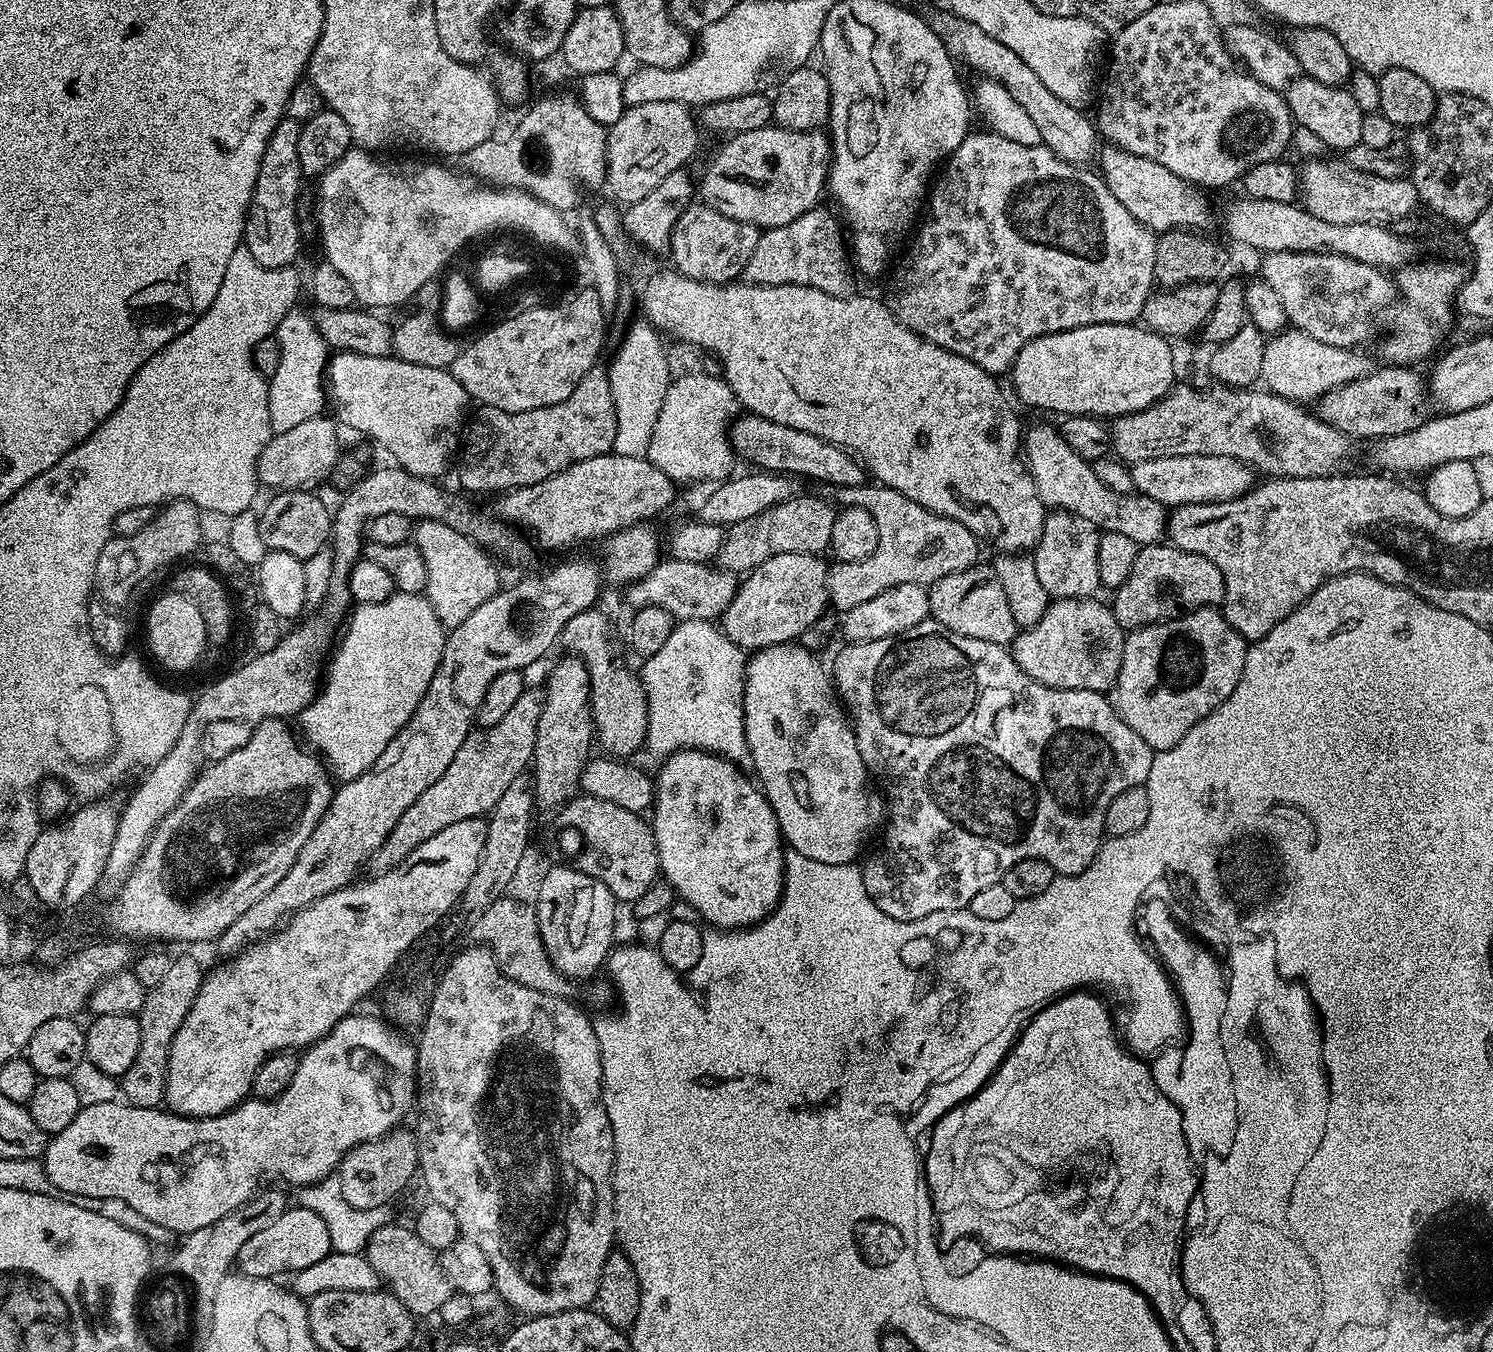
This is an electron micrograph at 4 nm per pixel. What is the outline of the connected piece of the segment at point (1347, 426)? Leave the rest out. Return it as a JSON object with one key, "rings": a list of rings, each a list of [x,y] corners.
{"rings":[[[1380,366],[1380,369],[1370,370],[1362,378],[1352,380],[1349,384],[1338,386],[1330,390],[1314,404],[1314,415],[1319,420],[1334,426],[1340,432],[1345,432],[1349,438],[1357,438],[1375,442],[1382,436],[1393,436],[1394,434],[1406,434],[1418,426],[1422,426],[1424,421],[1429,419],[1430,393],[1425,377],[1420,377],[1416,373],[1417,369],[1412,366]]]}

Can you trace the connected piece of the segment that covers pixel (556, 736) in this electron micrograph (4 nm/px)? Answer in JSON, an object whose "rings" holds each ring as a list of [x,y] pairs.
{"rings":[[[565,655],[565,660],[560,660],[548,672],[548,684],[543,685],[544,709],[538,714],[538,734],[534,742],[532,764],[536,768],[534,775],[534,800],[537,805],[544,808],[559,809],[568,803],[580,792],[580,775],[584,765],[590,759],[592,746],[594,748],[594,729],[592,712],[589,708],[588,676],[585,668],[573,655]]]}

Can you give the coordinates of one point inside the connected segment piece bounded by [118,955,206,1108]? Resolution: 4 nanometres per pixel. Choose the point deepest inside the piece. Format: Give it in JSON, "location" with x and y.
{"location":[165,1006]}

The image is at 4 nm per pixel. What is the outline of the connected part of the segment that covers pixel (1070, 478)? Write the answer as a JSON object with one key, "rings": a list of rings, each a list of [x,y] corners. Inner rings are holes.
{"rings":[[[1036,424],[1029,432],[1027,429],[1022,436],[1022,456],[1045,509],[1072,512],[1086,518],[1086,522],[1098,530],[1126,534],[1126,538],[1134,538],[1141,546],[1159,544],[1165,539],[1169,513],[1164,505],[1139,494],[1114,494],[1110,486],[1102,486],[1091,463],[1078,458],[1078,454],[1066,446],[1053,425],[1051,428],[1048,424]]]}

